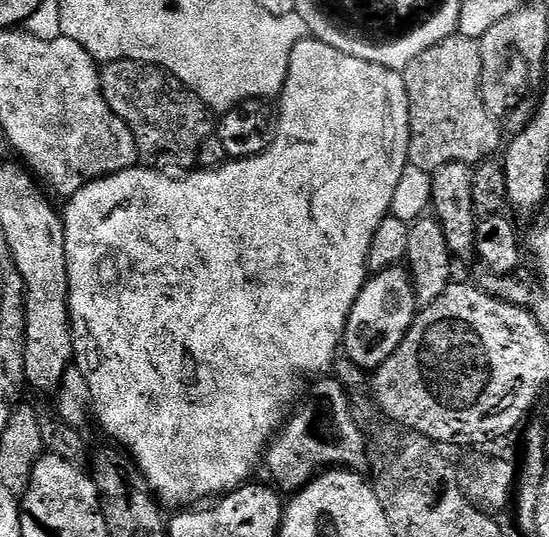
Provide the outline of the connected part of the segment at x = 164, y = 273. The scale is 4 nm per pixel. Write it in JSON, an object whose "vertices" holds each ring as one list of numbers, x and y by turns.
{"vertices":[[305,37,305,38,304,38,304,39,303,39,303,40,302,40,302,41,298,41,298,45,294,45,294,49,293,49,293,50,292,50,292,52,291,52,291,53,290,53,290,65,289,65,289,66,288,66,288,76,287,76,287,77,286,77,286,81,285,81,285,82,284,82,284,89,283,89,283,91,281,91,281,92,280,92,280,94,279,94,279,96,278,96,278,102,280,102,280,119,279,119,279,115,278,115,278,122,277,122,277,123,276,123,276,124,275,124,275,127,274,127,274,134,273,134,273,136,272,136,272,141,271,141,271,143,269,143,269,145,268,145,268,148,267,148,267,149,266,149,266,150,264,150,264,151,263,151,263,152,262,152,262,153,261,153,261,155,251,155,251,156,250,156,250,157,249,157,249,159,232,159,232,160,231,160,231,161,229,161,229,162,226,162,226,163,223,163,223,165,221,165,221,166,220,166,220,167,215,167,215,168,214,168,214,169,210,169,210,170,209,170,209,171,206,171,206,170,203,170,203,169,192,169,192,170,189,170,189,171,188,171,188,172,187,172,187,173,184,173,184,174,181,174,181,175,184,175,184,176,182,176,182,177,181,177,181,179,171,179,171,177,170,177,170,176,168,176,168,175,171,175,171,174,168,174,168,173,165,173,165,172,164,172,164,171,163,171,163,170,160,170,160,169,149,169,149,168,148,168,148,167,147,167,147,166,144,166,144,165,137,165,137,166,134,166,134,167,127,167,127,168,126,168,126,169,125,169,125,170,124,170,124,171,119,171,119,172,118,172,118,173,114,173,114,174,113,174,113,175,106,175,106,176,104,176,104,178,103,178,103,179,95,179,95,180,94,180,94,181,90,181,90,182,89,182,89,183,87,183,87,184,86,184,86,185,82,185,82,189,78,189,78,193,74,193,74,194,73,194,73,195,72,195,72,196,70,196,70,198,69,198,69,199,68,199,68,200,67,200,67,202,65,202,65,203,68,203,68,204,66,204,66,205,65,205,65,207,62,207,62,218,63,218,63,221,64,221,64,240,65,240,65,241,66,241,66,273,67,273,67,274,68,274,68,316,69,316,69,317,70,317,70,321,71,321,71,322,72,322,72,353,73,353,73,356,74,356,74,365,75,365,75,367,77,367,77,369,78,369,78,370,80,370,80,372,81,372,81,373,82,373,82,377,86,377,86,385,87,385,87,386,88,386,88,388,89,388,89,389,90,389,90,397,91,397,91,398,92,398,92,409,91,409,91,414,92,414,92,415,93,415,93,416,94,416,94,419,97,419,97,421,98,421,98,422,100,422,100,427,101,427,101,429,102,429,102,430,104,430,104,431,105,431,105,433,106,433,106,434,108,434,108,435,109,435,109,437,110,437,110,438,112,438,112,439,113,439,113,441,114,441,114,442,116,442,116,443,121,443,121,445,120,445,120,444,116,444,116,445,119,445,119,446,120,446,120,447,121,447,121,448,123,448,123,450,124,450,124,451,125,451,125,452,127,452,127,454,128,454,128,455,129,455,129,456,130,456,130,459,131,459,131,462,132,462,132,463,133,463,133,464,135,464,135,466,136,466,136,467,137,467,137,468,138,468,138,470,139,470,139,472,140,472,140,474,141,474,141,475,143,475,143,477,144,477,144,479,145,479,145,481,147,481,147,483,148,483,148,486,149,486,149,488,150,488,150,490,151,490,151,492,152,492,152,494,153,494,153,496,155,496,155,498,156,498,156,499,157,499,157,500,159,500,159,502,160,502,160,503,161,503,161,504,163,504,163,506,164,506,164,507,165,507,165,508,168,508,168,507,176,507,176,508,172,508,172,509,192,509,192,508,195,508,195,507,196,507,196,506,197,506,197,505,200,505,200,504,203,504,203,503,204,503,204,502,205,502,205,501,212,501,212,500,215,500,215,499,216,499,216,498,217,498,217,497,223,497,223,496,225,496,225,495,227,495,227,494,228,494,228,492,230,492,230,491,236,491,236,490,237,490,237,489,238,489,238,488,240,488,240,487,242,487,242,486,244,486,244,484,245,484,245,483,247,483,247,482,249,482,249,480,251,480,251,479,252,479,252,478,253,478,253,476,255,476,255,475,252,475,252,474,254,474,254,473,255,473,255,471,256,471,256,466,258,466,258,465,259,465,259,463,260,463,260,466,261,466,261,463,262,463,262,460,263,460,263,459,264,459,264,458,265,458,265,455,266,455,266,452,267,452,267,450,268,450,268,448,269,448,269,446,270,446,270,444,271,444,271,442,272,442,272,440,273,440,273,439,275,439,275,438,276,438,276,436,277,436,277,434,278,434,278,432,279,432,279,430,280,430,280,428,281,428,281,427,283,427,283,426,284,426,284,424,285,424,285,422,286,422,286,420,287,420,287,419,288,419,288,418,289,418,289,416,291,416,291,415,292,415,292,414,293,414,293,411,294,411,294,408,292,408,292,406,294,406,294,405,295,405,295,403,296,403,296,394,298,394,298,393,299,393,299,391,300,391,300,390,302,390,302,389,303,389,303,387,304,387,304,379,309,379,309,381,315,381,315,380,317,380,317,379,319,379,319,378,321,378,321,377,324,377,324,376,327,376,327,375,328,375,328,374,329,374,329,372,331,372,331,371,332,371,332,370,333,370,333,367,334,367,334,364,335,364,335,362,336,362,336,360,337,360,337,358,338,358,338,356,339,356,339,355,340,355,340,354,341,354,341,351,342,351,342,344,343,344,343,342,344,342,344,330,345,330,345,329,346,329,346,321,347,321,347,320,348,320,348,318,349,318,349,317,350,317,350,309,354,309,354,301,358,301,358,293,362,293,362,289,363,289,363,288,364,288,364,284,365,284,365,283,367,283,367,282,368,282,368,280,369,280,369,278,370,278,370,272,369,272,369,269,368,269,368,254,369,254,369,253,370,253,370,241,374,241,374,233,375,233,375,232,376,232,376,230,378,230,378,225,382,225,382,221,383,221,383,220,384,220,384,219,387,219,387,218,388,218,388,216,389,216,389,214,390,214,390,212,391,212,391,210,392,210,392,202,393,202,393,201,394,201,394,189,398,189,398,181,402,181,402,173,403,173,403,172,404,172,404,171,405,171,405,169,406,169,406,168,408,168,408,166,409,166,409,165,410,165,410,164,409,164,409,161,408,161,408,150,409,150,409,149,410,149,410,109,409,109,409,108,408,108,408,98,407,98,407,97,406,97,406,85,405,85,405,84,404,84,404,77,403,77,403,74,401,74,401,72,399,72,399,71,391,71,391,70,390,70,390,69,386,69,386,68,385,68,385,67,383,67,383,66,382,66,382,65,374,65,374,64,373,64,373,63,371,63,371,62,370,62,370,61,358,61,358,57,350,57,350,56,349,56,349,55,347,55,347,54,346,54,346,53,338,53,338,49,330,49,330,45,326,45,326,44,325,44,325,43,323,43,323,42,322,42,322,41,318,41,318,40,317,40,317,39,313,39,313,38,311,38,311,37]]}

